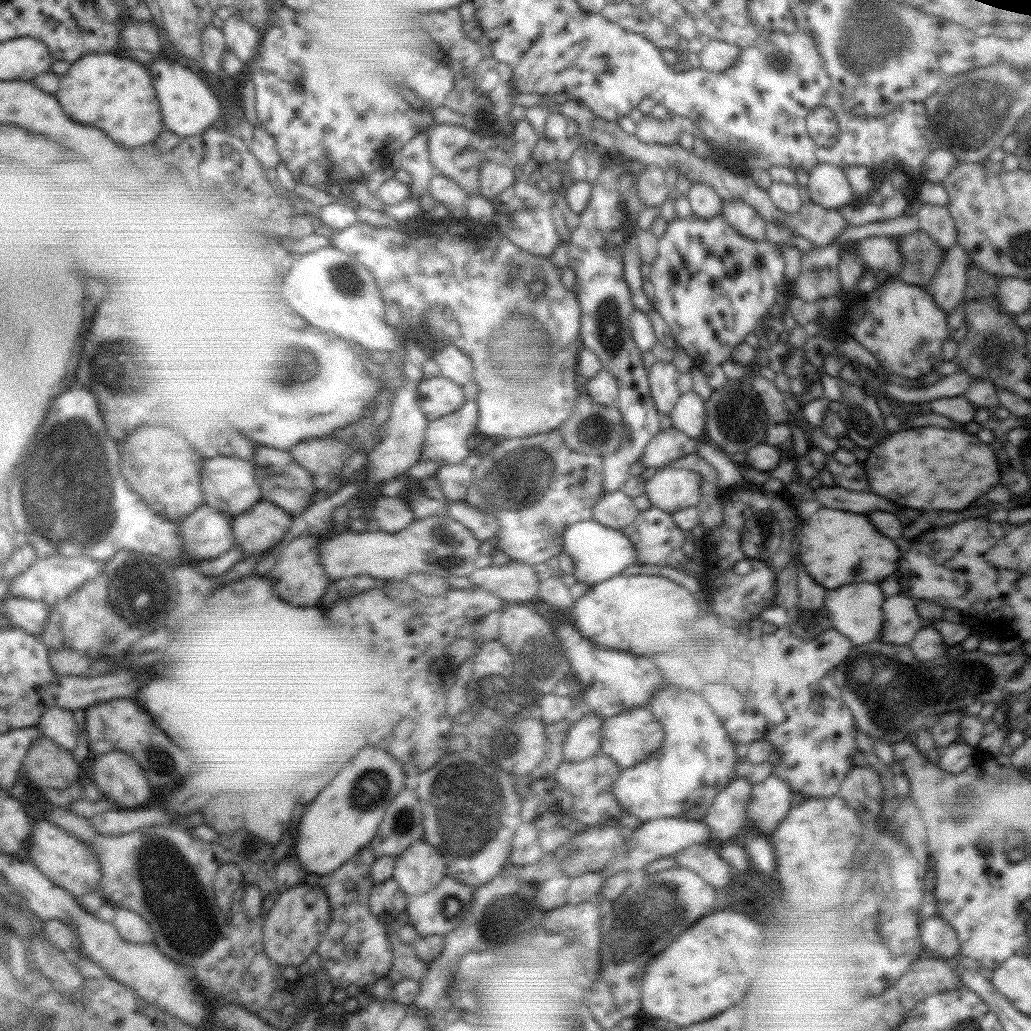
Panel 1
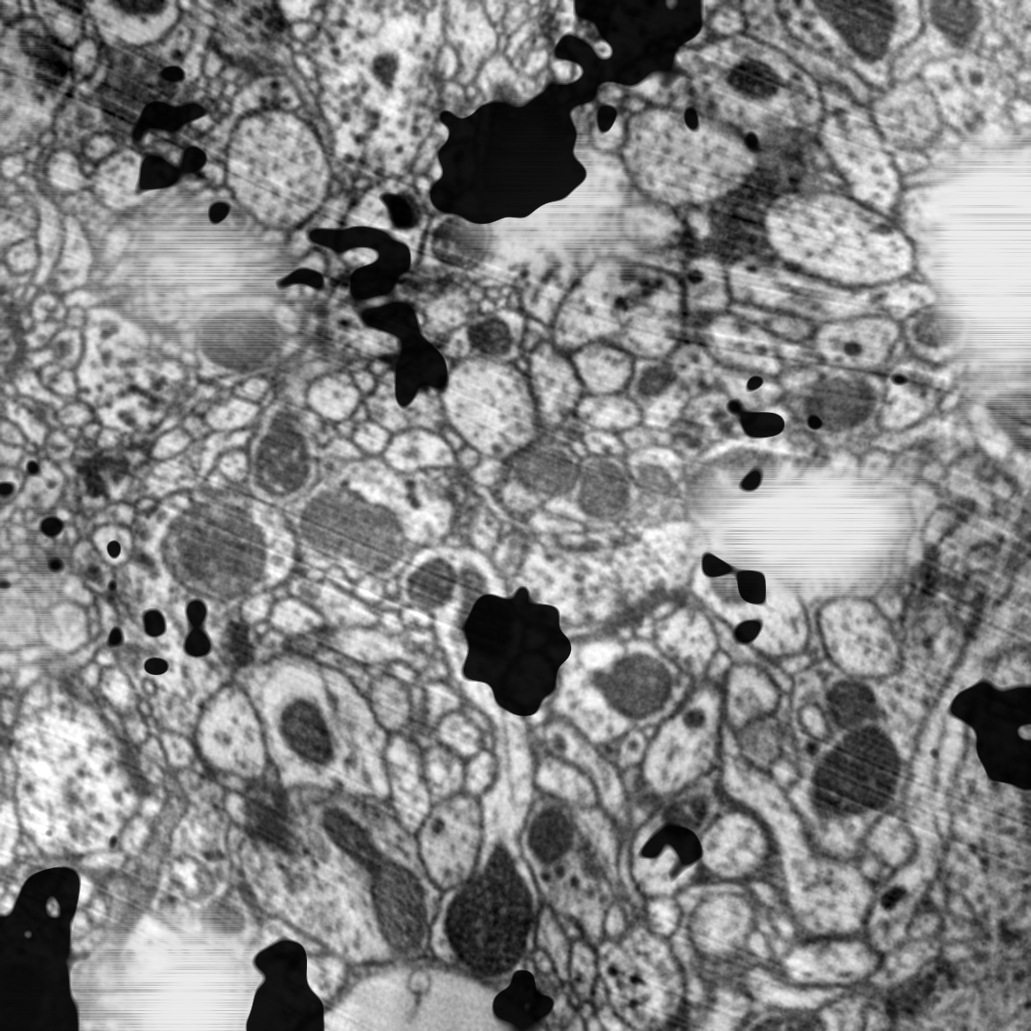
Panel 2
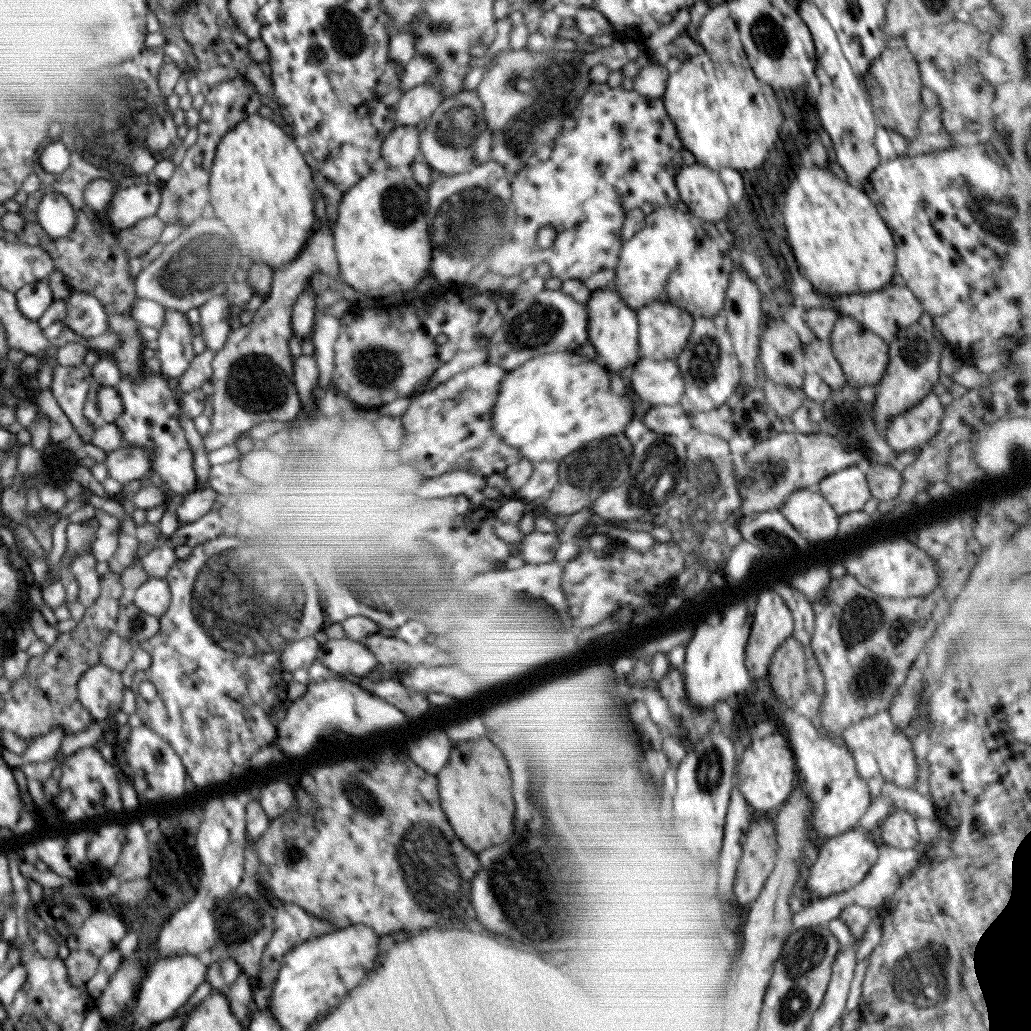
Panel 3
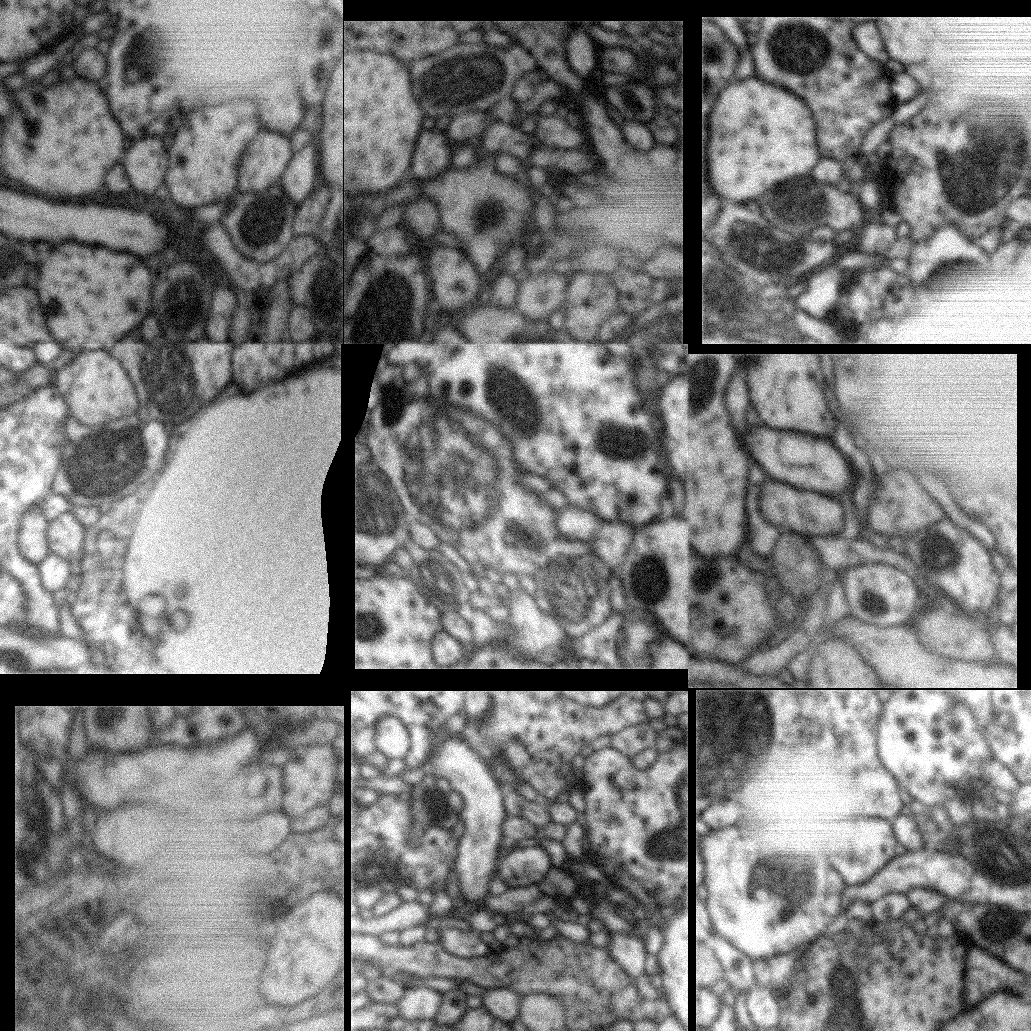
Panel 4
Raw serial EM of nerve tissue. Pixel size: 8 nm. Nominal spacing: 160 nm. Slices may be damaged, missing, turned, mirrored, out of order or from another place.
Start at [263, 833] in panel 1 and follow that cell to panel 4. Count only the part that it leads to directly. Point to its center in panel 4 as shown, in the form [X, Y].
[810, 514]

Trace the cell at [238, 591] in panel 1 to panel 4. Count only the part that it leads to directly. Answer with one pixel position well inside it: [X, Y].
[860, 359]

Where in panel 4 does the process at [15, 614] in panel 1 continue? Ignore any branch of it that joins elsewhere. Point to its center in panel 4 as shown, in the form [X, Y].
[54, 570]

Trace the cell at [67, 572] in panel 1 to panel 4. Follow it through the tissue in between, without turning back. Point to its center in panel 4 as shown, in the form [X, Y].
[66, 536]

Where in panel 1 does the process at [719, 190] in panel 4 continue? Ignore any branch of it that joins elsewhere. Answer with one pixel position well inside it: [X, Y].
[645, 614]

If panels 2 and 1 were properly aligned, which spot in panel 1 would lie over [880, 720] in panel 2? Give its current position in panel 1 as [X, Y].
[225, 952]

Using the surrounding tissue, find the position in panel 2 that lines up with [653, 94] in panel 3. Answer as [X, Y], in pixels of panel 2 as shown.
[618, 145]

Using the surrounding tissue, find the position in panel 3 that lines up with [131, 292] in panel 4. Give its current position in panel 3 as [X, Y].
[819, 274]

